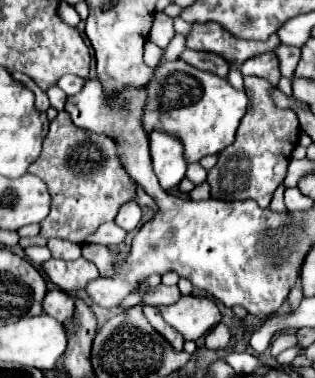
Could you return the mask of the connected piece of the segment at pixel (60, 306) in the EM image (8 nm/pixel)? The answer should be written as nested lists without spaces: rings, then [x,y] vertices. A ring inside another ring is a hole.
[[[49,290],[43,300],[43,312],[59,322],[67,322],[73,316],[73,298],[63,290]]]

